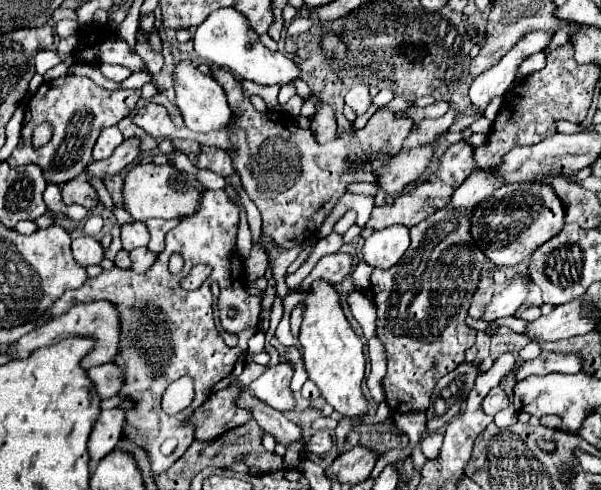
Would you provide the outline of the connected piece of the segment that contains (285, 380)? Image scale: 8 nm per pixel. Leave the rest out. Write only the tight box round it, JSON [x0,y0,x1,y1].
[248,363,296,411]

